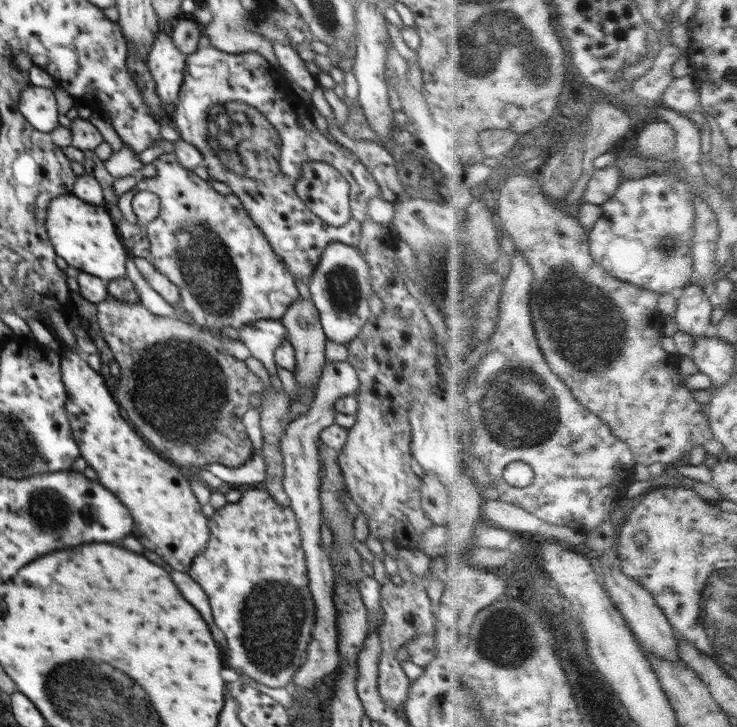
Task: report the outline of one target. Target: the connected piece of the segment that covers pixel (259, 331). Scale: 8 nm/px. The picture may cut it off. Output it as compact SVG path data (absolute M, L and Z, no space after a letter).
M255 320L253 323L240 328L240 341L251 350L251 356L264 364L271 385L280 390L283 386L277 374L274 353L282 341L288 340L287 330L278 320Z

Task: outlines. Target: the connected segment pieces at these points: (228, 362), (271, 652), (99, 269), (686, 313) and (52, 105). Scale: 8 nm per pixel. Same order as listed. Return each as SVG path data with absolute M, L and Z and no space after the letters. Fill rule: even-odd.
M108 295L108 298L106 298L106 300L103 300L102 302L99 302L97 304L97 310L98 310L97 322L98 322L98 325L100 325L100 330L103 332L105 336L105 341L107 342L107 345L110 348L110 350L112 350L112 352L114 353L116 362L118 362L119 367L121 368L121 375L119 379L117 380L116 391L113 395L116 398L116 402L120 404L120 408L124 410L124 416L128 416L128 420L132 422L132 428L136 428L136 432L140 432L140 434L142 434L142 438L144 438L146 442L150 440L150 442L154 444L154 448L156 448L158 452L166 452L166 454L162 454L162 456L164 456L164 458L170 458L172 462L176 462L175 466L178 466L180 469L183 470L183 472L187 474L192 474L196 469L201 468L203 465L207 465L210 463L220 463L220 464L224 464L224 466L227 466L227 467L239 467L239 466L242 466L242 464L247 463L248 460L252 458L254 450L253 450L250 438L248 437L248 434L246 433L246 428L244 427L244 424L242 423L242 416L244 416L244 413L248 409L251 408L250 394L252 394L253 392L258 392L258 391L261 392L263 389L263 383L256 375L254 375L254 373L252 373L252 371L250 371L250 368L246 365L246 362L244 360L236 359L234 356L230 355L228 353L228 350L226 350L226 348L223 346L223 343L221 342L221 340L217 336L214 336L213 332L211 332L210 330L203 330L203 328L200 328L199 326L195 326L191 322L186 322L186 320L183 317L176 318L176 317L168 317L168 316L158 316L156 313L150 312L146 307L143 306L143 304L140 301L132 301L129 303L129 302L118 300L116 297L111 297L110 295ZM138 416L140 416L140 418L142 418L144 422L146 422L146 426L138 426ZM148 424L152 424L152 428L154 428L154 430L158 432L158 436L168 436L168 438L148 438ZM242 432L246 434L246 438L248 439L242 442L242 444L244 444L244 448L240 446L240 450L238 450L238 442L232 442L230 438L242 438Z
M249 489L242 491L242 497L236 503L226 503L220 509L216 509L212 518L208 519L210 536L207 547L199 554L192 563L188 576L192 576L202 590L206 592L210 606L212 606L212 616L216 620L216 626L224 632L228 640L228 668L234 666L234 670L240 670L254 682L260 682L270 688L290 688L292 679L302 666L302 657L305 656L307 646L312 638L312 629L315 623L315 604L311 590L309 589L309 576L307 575L307 564L305 552L301 545L301 534L296 515L290 506L278 504L274 497L262 489Z
M66 193L53 199L46 216L46 231L55 254L70 267L108 282L126 277L125 264L130 256L117 233L115 221L110 216L104 206L90 205L73 193Z
M690 284L685 287L683 296L678 300L676 321L679 329L694 337L711 335L716 332L714 320L714 305L711 295L700 284Z
M32 84L22 88L19 111L40 132L50 133L60 125L56 97L54 97L54 90L51 88Z

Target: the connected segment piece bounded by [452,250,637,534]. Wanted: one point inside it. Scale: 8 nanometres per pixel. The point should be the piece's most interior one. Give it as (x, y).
(521, 409)

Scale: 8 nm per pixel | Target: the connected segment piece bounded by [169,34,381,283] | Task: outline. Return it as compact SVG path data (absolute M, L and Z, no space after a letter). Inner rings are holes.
M202 34L196 52L186 57L179 97L171 106L169 115L171 124L179 132L181 138L193 144L201 152L204 157L203 165L207 168L209 175L218 182L227 184L232 189L232 194L240 199L246 213L250 215L250 219L262 231L274 253L280 257L280 261L293 274L296 281L299 279L309 283L318 263L320 263L322 253L330 243L342 243L355 247L360 242L360 236L363 235L364 220L369 219L368 204L374 196L381 195L381 190L372 174L368 172L366 166L359 161L355 154L349 152L347 153L349 155L346 155L340 149L343 146L318 132L317 126L314 126L314 134L308 134L308 130L302 128L302 124L298 120L298 104L296 104L298 98L296 96L292 98L288 94L290 92L280 92L278 82L276 82L276 74L272 72L270 62L266 62L261 54L252 51L236 54L222 52L214 48L208 37ZM239 102L246 102L248 106L254 106L256 109L249 107L244 112L245 109L243 107L240 109L242 103ZM247 117L254 125L254 130L251 123L247 121ZM314 161L327 162L332 165L350 184L350 221L344 224L344 227L330 227L325 224L302 203L296 194L295 182L299 180L303 166Z

